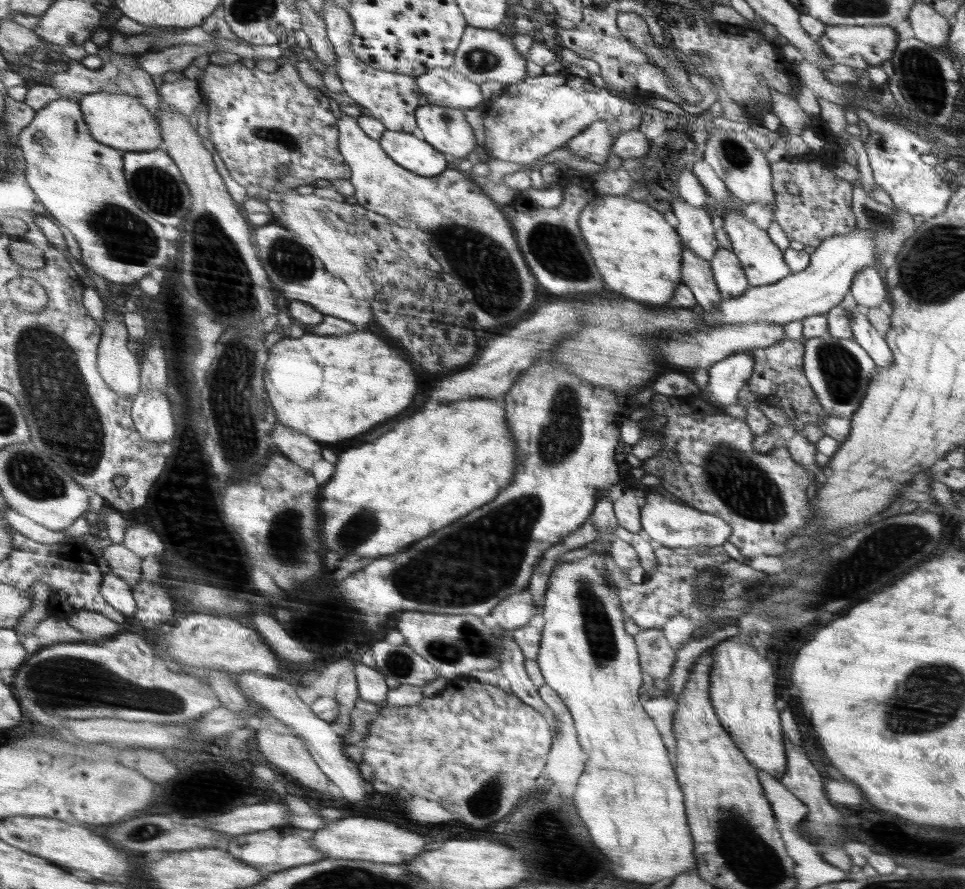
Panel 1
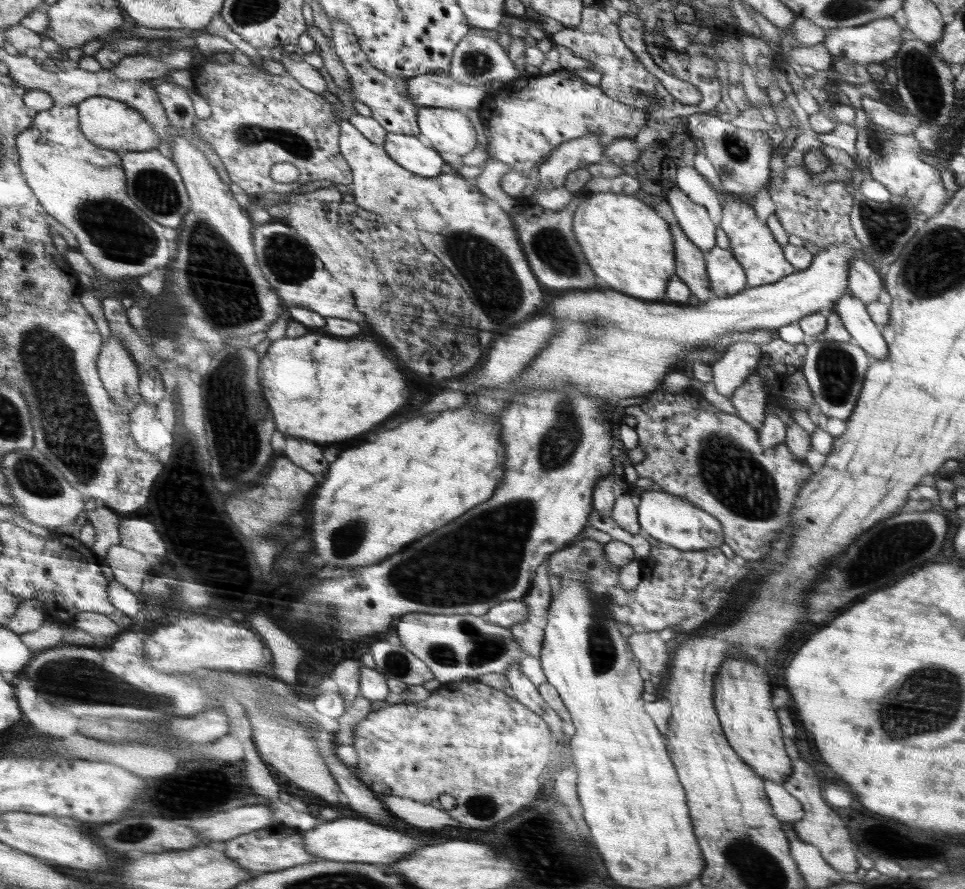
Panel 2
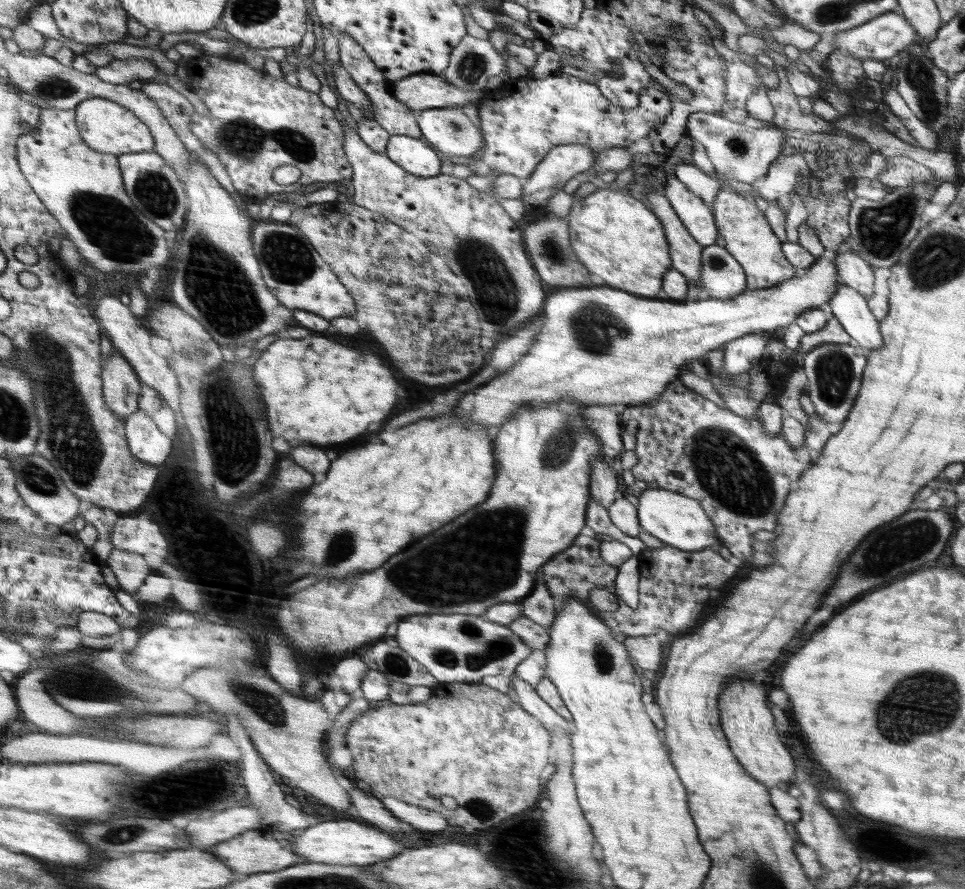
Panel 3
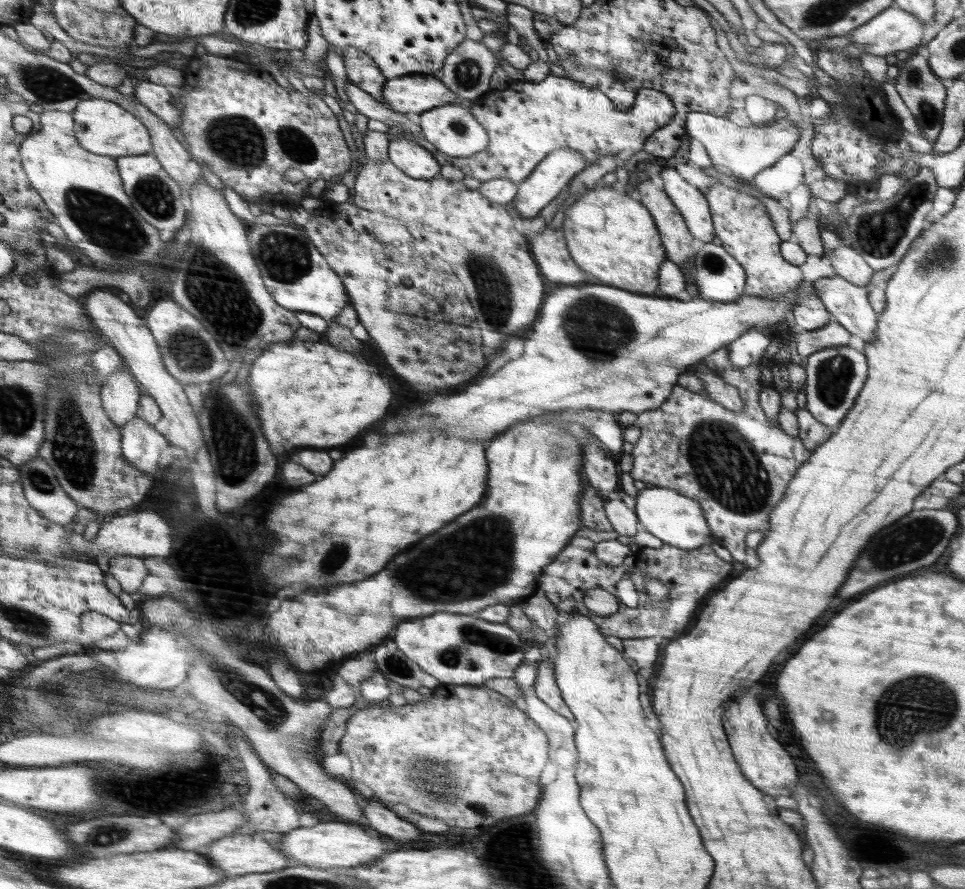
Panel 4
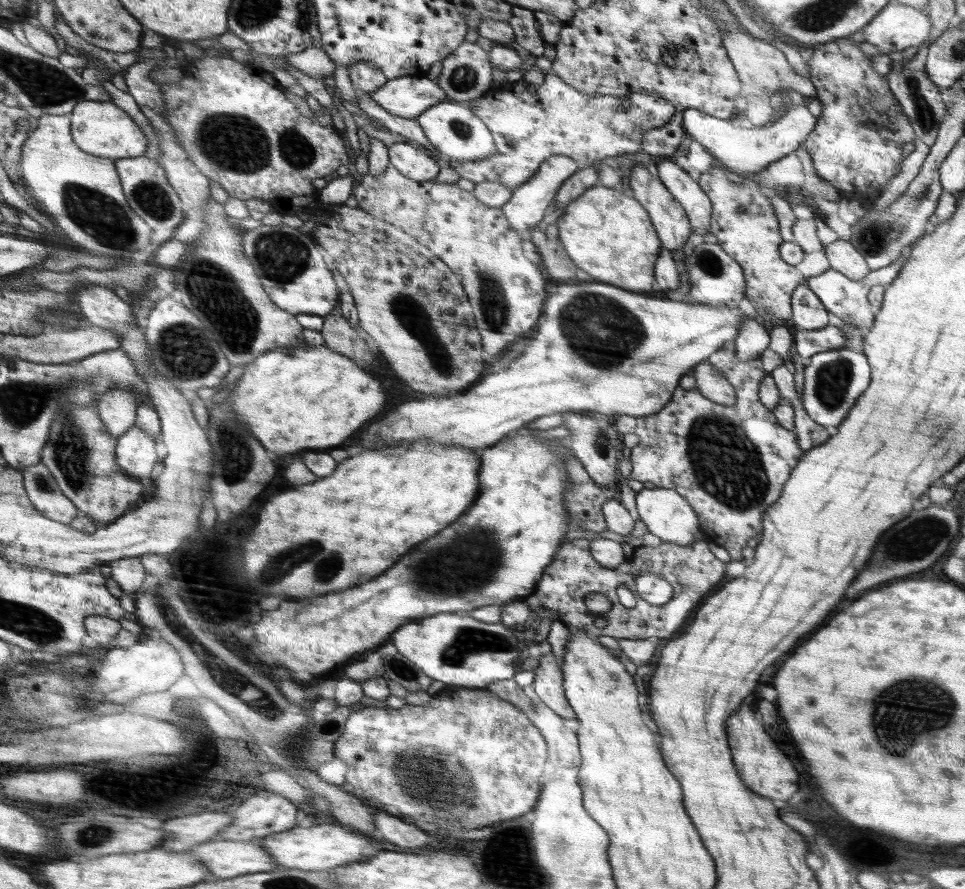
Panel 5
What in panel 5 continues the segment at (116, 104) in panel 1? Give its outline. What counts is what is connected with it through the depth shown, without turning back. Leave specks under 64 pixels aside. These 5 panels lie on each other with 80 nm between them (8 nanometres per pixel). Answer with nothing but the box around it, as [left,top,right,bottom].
[71,100,148,162]

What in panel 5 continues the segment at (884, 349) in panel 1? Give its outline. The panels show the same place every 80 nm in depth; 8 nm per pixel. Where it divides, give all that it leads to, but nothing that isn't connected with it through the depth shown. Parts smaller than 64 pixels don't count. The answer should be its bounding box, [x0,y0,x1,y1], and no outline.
[805,241,917,331]

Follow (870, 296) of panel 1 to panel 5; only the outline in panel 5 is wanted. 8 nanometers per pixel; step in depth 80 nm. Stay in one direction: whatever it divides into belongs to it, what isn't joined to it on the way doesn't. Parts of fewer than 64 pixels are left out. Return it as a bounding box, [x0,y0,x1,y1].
[824,240,871,280]

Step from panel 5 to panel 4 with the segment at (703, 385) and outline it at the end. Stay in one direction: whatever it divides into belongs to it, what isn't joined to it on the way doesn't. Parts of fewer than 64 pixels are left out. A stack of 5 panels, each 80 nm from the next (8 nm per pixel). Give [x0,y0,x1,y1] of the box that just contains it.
[695,362,744,411]

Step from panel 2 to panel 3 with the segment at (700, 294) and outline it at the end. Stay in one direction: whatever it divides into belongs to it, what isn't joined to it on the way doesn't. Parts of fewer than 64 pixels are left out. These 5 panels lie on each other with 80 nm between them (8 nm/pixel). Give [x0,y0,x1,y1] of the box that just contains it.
[646,189,703,286]

